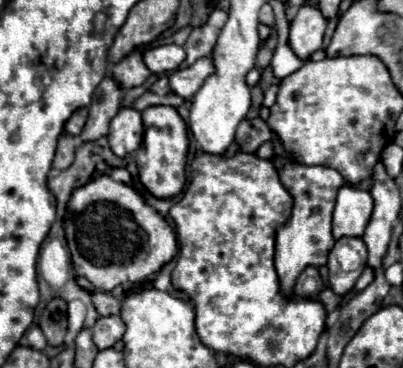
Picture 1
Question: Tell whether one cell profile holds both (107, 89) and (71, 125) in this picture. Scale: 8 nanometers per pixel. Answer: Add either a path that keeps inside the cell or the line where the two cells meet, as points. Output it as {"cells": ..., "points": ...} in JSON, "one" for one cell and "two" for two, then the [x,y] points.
{"cells":"two","points":[[80,135],[82,133],[82,130],[84,129],[84,126],[86,125],[89,116],[89,107]]}

